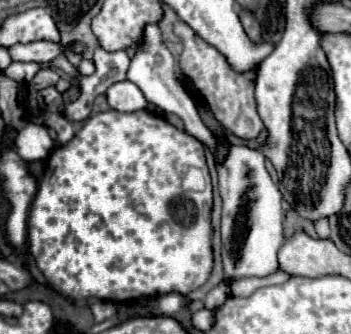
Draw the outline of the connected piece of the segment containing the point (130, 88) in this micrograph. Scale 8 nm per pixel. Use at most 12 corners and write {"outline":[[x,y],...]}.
{"outline":[[114,83],[108,105],[116,111],[140,111],[148,105],[138,85]]}

